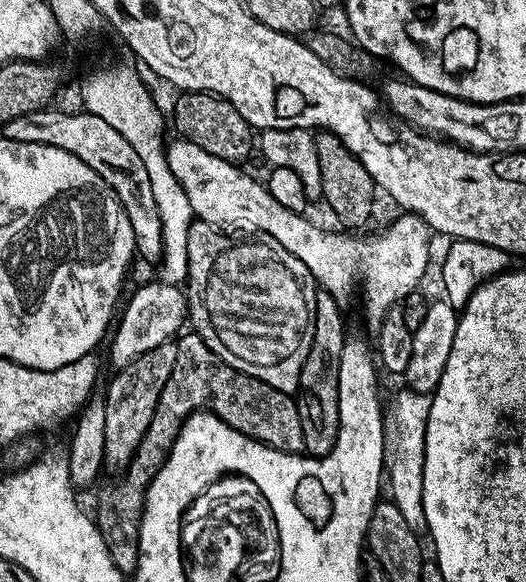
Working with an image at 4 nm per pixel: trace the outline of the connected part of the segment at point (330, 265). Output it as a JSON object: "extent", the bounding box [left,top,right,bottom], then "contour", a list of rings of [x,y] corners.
{"extent":[166,140,433,324],"contour":[[[175,140],[166,147],[167,163],[181,188],[189,196],[192,215],[198,221],[207,222],[216,230],[230,232],[240,230],[243,236],[266,236],[277,240],[283,248],[289,248],[305,268],[309,268],[316,283],[326,293],[334,296],[336,302],[343,304],[355,290],[358,282],[367,282],[367,318],[372,324],[383,321],[390,306],[402,303],[403,297],[418,284],[427,270],[427,261],[431,258],[431,238],[433,231],[423,217],[410,212],[400,213],[400,218],[392,226],[384,228],[380,234],[371,234],[368,238],[354,238],[354,233],[338,234],[335,230],[322,230],[315,222],[310,222],[307,216],[295,214],[289,208],[281,208],[277,200],[267,191],[266,185],[255,178],[250,178],[236,163],[226,162],[217,156],[209,156],[205,148],[197,148],[197,144],[186,140]]]}

